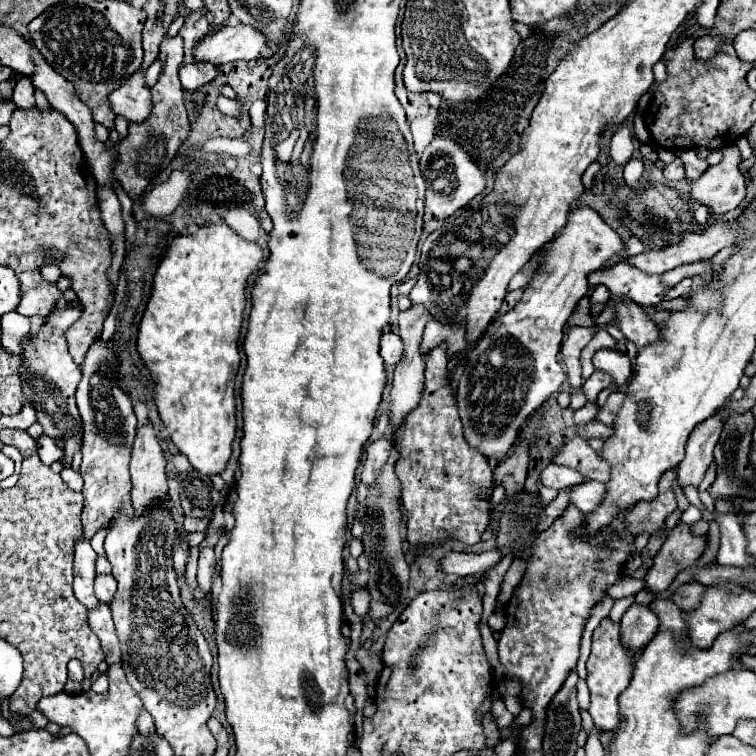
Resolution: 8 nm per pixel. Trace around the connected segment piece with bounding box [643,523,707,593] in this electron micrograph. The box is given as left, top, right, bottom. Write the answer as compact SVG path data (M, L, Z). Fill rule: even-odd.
M679 523L657 551L653 559L653 567L645 575L645 589L649 593L663 593L673 579L687 567L695 565L705 549L707 537L693 537L689 533L689 525Z

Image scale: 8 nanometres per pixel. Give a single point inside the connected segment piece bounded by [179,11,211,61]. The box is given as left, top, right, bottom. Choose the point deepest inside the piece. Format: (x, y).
(196, 26)

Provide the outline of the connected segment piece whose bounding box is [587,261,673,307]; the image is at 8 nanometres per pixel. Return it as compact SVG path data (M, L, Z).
M627 261L597 269L589 273L587 279L591 285L607 285L613 301L629 299L641 307L659 305L665 301L665 293L673 289L673 285L665 285L661 281L661 275L647 275Z

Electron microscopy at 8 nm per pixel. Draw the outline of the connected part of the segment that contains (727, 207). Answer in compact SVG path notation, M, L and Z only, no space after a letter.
M735 145L723 149L719 165L709 167L699 179L689 179L689 197L697 205L705 205L711 213L733 211L745 199L745 179L739 173L739 151Z

